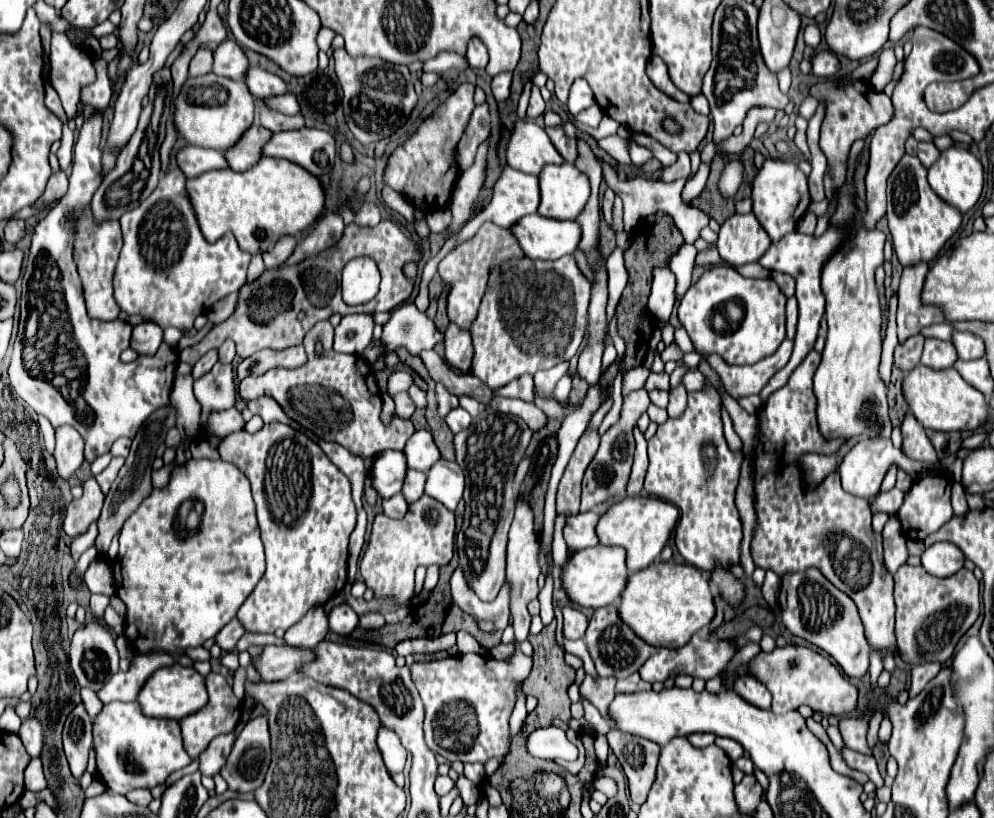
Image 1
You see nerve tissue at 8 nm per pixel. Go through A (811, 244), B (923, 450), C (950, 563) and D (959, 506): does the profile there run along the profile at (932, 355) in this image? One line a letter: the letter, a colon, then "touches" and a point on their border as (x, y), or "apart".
A: apart
B: apart
C: apart
D: apart

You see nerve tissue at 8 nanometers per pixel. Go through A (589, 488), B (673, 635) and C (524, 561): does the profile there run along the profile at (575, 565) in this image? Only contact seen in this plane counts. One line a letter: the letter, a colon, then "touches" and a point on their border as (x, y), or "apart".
A: apart
B: touches (625, 585)
C: apart

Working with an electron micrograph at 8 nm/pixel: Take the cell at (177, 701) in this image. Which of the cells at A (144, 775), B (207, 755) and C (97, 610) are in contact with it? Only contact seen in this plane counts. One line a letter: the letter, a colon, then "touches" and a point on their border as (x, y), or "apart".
A: touches (154, 717)
B: apart
C: apart

